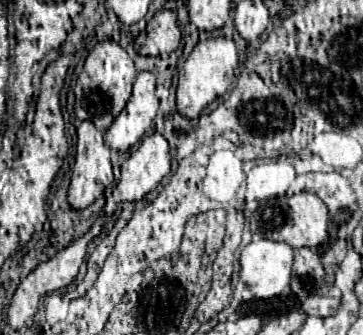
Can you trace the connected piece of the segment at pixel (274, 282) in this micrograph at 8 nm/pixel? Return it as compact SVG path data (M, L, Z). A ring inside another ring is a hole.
M254 239L240 253L240 279L256 299L282 295L290 285L292 247L268 239Z

